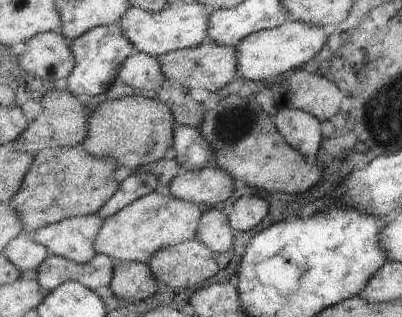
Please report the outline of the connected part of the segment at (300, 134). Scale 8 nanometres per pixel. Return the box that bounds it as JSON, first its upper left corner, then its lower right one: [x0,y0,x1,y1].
[273,106,323,158]

